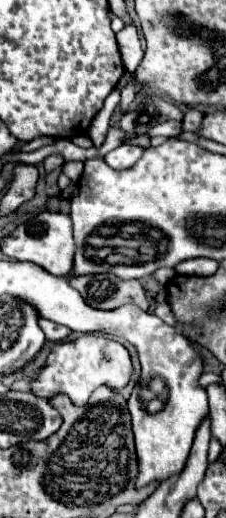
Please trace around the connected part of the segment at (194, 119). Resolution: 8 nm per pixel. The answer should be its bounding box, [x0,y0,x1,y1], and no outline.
[183,109,203,131]

